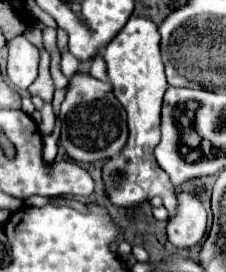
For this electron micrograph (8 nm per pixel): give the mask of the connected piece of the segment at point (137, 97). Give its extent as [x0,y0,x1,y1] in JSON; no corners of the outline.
[102,16,176,216]

